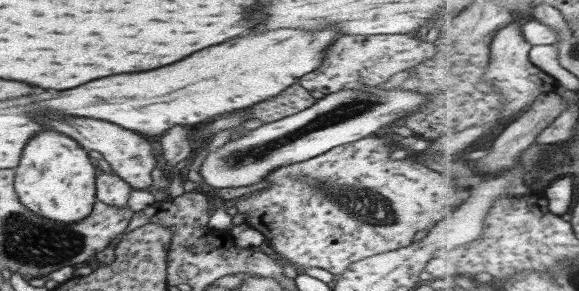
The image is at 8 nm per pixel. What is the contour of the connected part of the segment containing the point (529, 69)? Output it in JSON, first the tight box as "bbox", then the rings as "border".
{"bbox":[486,20,558,118],"border":[[[517,20],[513,21],[509,26],[501,29],[494,37],[491,43],[491,62],[489,63],[486,79],[491,83],[492,86],[499,87],[500,93],[503,95],[503,105],[502,105],[502,118],[503,117],[514,117],[516,113],[525,112],[526,107],[528,110],[533,106],[533,103],[537,101],[541,95],[549,94],[550,92],[556,91],[558,89],[558,81],[553,75],[548,75],[542,68],[538,67],[535,63],[530,63],[530,53],[532,49],[532,44],[526,39],[523,34],[523,25]]]}

